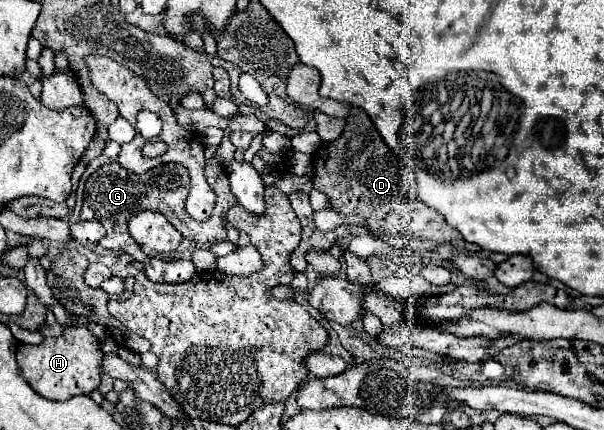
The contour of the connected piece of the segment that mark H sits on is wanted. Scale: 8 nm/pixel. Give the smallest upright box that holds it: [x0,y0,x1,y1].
[17,329,101,401]

